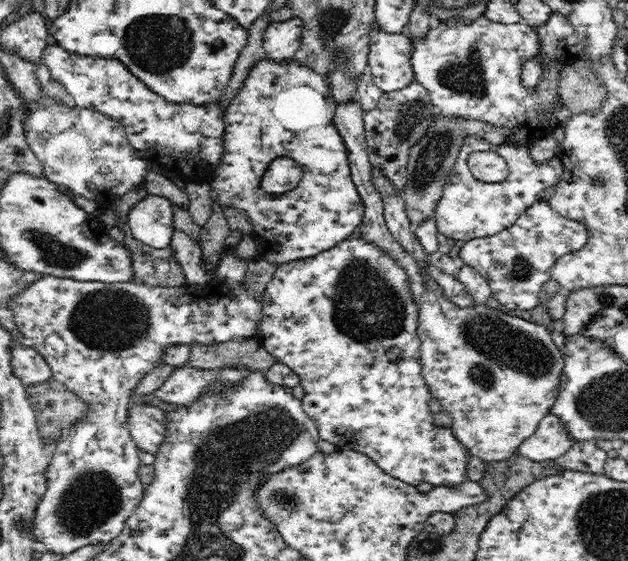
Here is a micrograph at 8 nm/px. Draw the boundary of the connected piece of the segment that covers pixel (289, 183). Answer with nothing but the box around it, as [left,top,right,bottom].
[263,157,303,194]

